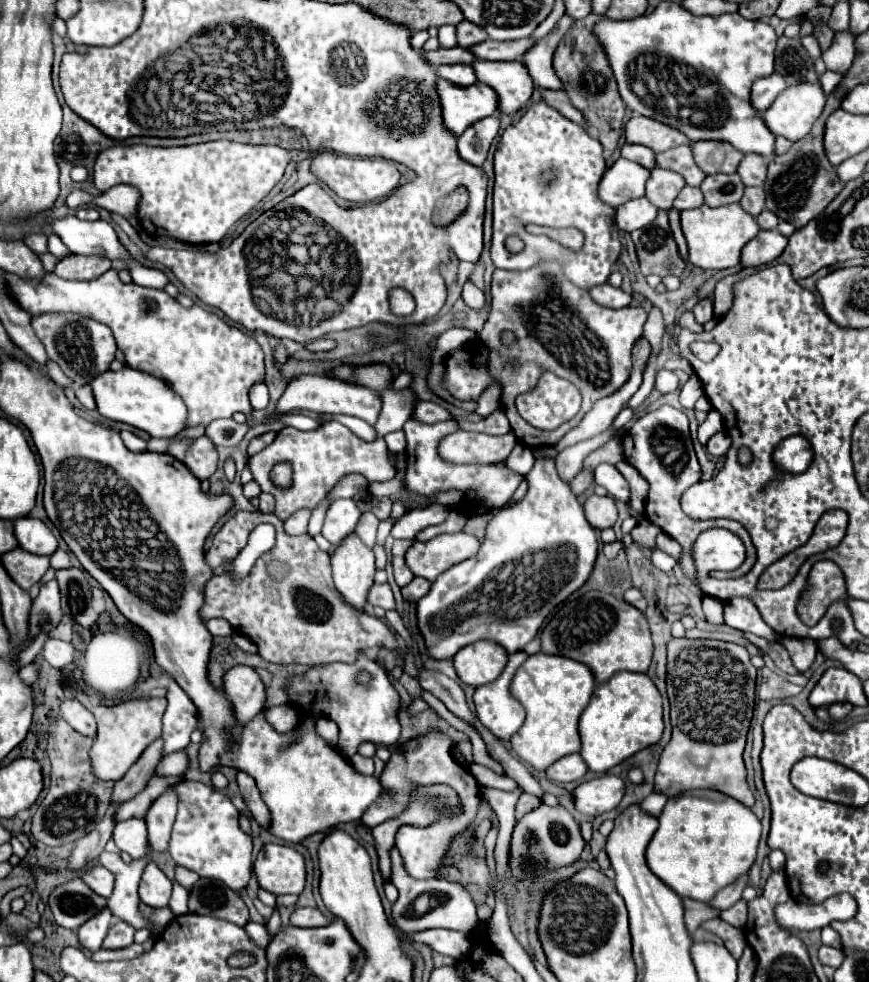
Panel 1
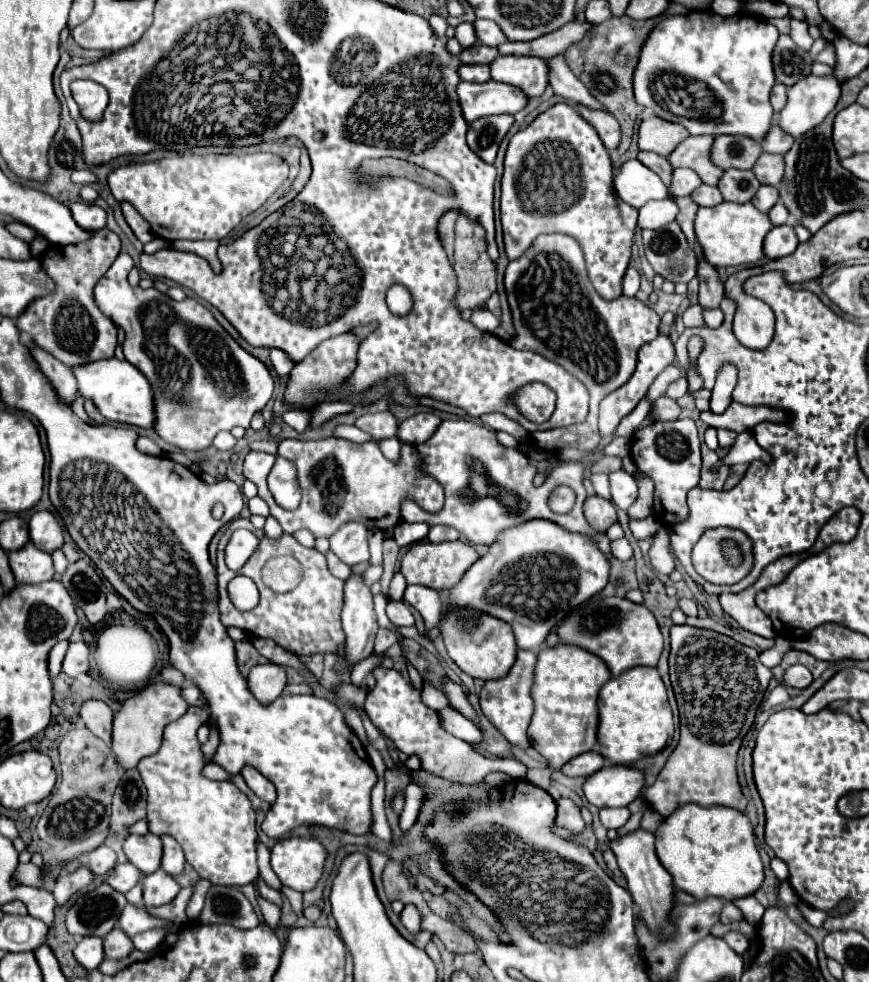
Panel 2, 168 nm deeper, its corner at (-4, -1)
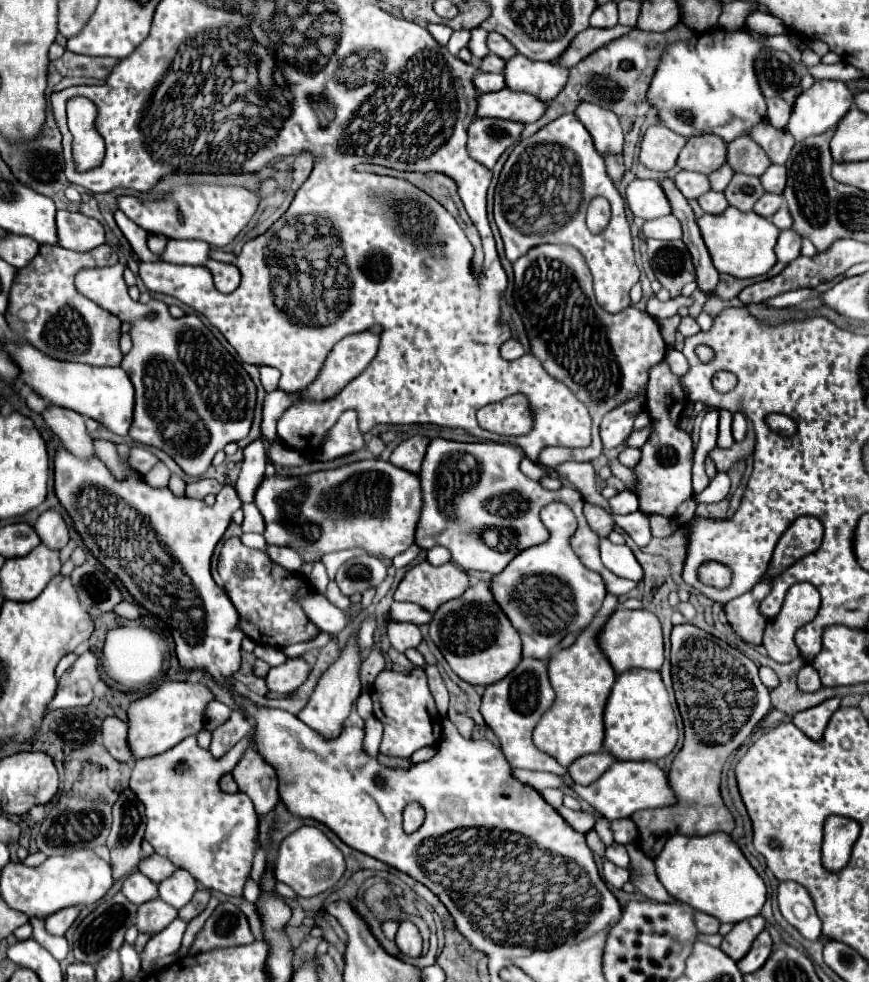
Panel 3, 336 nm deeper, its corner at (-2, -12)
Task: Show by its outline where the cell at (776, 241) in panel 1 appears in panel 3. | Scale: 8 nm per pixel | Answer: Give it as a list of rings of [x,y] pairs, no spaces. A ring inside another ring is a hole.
[[[784,229],[780,231],[778,243],[776,243],[776,257],[782,263],[790,263],[800,255],[802,247],[802,237],[794,229]]]

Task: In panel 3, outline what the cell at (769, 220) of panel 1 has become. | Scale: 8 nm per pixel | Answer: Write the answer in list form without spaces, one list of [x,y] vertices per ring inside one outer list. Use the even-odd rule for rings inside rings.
[[[782,205],[774,217],[772,217],[772,223],[778,227],[778,229],[790,229],[792,227],[792,217],[790,217],[790,211],[786,205]]]

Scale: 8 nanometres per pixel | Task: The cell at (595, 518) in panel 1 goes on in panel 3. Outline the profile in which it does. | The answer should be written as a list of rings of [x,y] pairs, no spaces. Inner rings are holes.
[[[584,503],[584,517],[588,521],[588,525],[600,535],[600,537],[608,537],[608,533],[614,529],[614,519],[610,517],[610,513],[594,503]]]

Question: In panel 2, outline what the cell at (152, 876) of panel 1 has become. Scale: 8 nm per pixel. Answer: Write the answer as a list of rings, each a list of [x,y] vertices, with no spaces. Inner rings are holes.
[[[162,868],[144,876],[142,886],[144,886],[144,904],[148,908],[168,904],[180,892],[180,886],[176,884],[176,880],[172,876],[168,876]]]

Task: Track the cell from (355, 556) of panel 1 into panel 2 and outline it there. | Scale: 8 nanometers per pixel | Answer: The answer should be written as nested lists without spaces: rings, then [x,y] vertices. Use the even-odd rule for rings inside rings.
[[[352,574],[344,582],[342,628],[346,632],[344,652],[346,662],[350,666],[368,658],[374,652],[374,636],[378,630],[378,622],[372,604],[372,592],[370,586],[364,584],[362,574]]]

